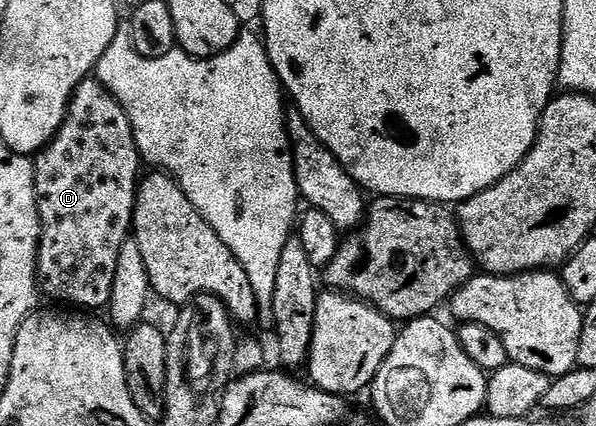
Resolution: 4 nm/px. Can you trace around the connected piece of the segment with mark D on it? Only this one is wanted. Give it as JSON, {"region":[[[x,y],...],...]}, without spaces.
{"region":[[[88,78],[76,86],[54,141],[33,157],[33,161],[36,206],[42,223],[42,242],[38,247],[41,291],[78,310],[105,309],[110,303],[112,282],[116,279],[120,246],[124,246],[132,232],[134,203],[140,183],[140,157],[128,114],[98,79]]]}

